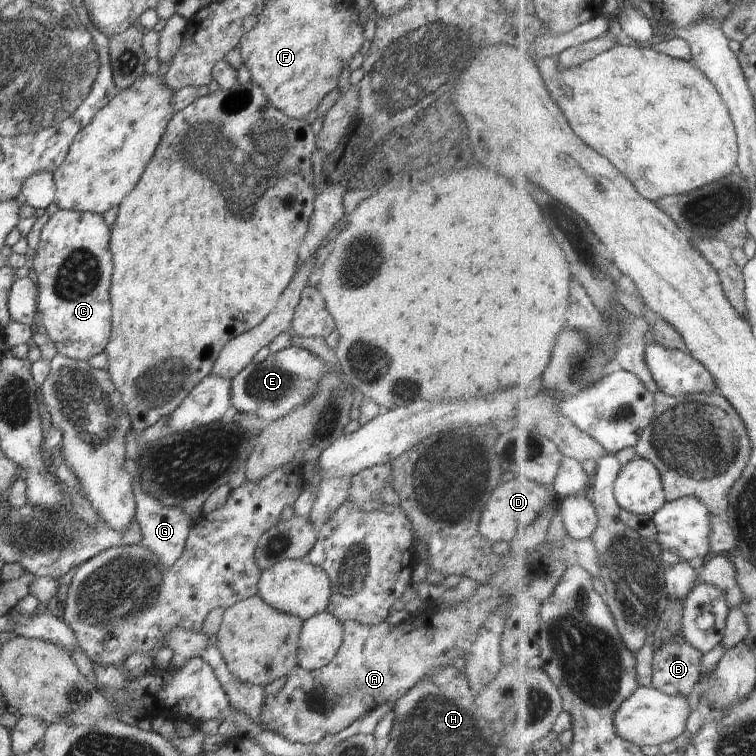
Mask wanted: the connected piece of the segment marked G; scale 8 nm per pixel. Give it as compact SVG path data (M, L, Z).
M136 490L135 503L138 506L138 513L134 520L139 524L143 541L142 546L149 548L167 566L173 565L182 556L191 526L192 517L181 510L181 508L168 508L150 498L150 494Z

